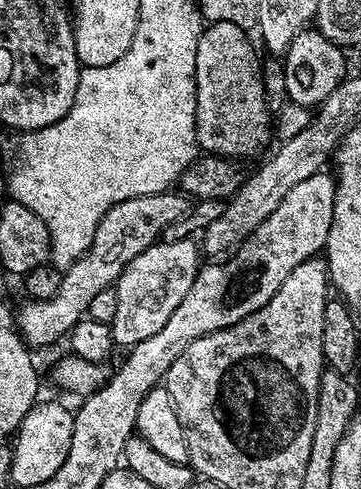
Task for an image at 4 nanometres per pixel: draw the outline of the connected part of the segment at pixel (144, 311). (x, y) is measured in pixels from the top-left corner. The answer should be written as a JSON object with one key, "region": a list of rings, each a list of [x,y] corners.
{"region":[[[186,239],[179,243],[158,240],[156,245],[147,247],[143,255],[137,255],[125,265],[115,286],[119,304],[111,326],[114,346],[132,347],[143,343],[143,339],[151,339],[151,335],[171,319],[171,311],[183,303],[183,295],[191,291],[191,283],[195,283],[202,264],[203,253],[198,242]]]}

